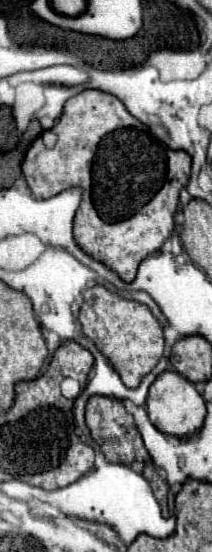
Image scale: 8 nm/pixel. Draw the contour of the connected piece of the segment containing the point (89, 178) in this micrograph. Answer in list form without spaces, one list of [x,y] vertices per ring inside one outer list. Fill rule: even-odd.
[[[84,90],[66,102],[64,112],[56,124],[56,136],[58,136],[58,142],[52,150],[48,150],[42,144],[42,138],[36,138],[24,156],[22,172],[32,194],[38,200],[46,200],[60,194],[62,190],[80,186],[84,194],[78,208],[78,216],[74,218],[76,244],[86,254],[98,258],[108,268],[112,268],[124,282],[132,282],[136,278],[138,264],[146,256],[158,252],[164,240],[172,234],[178,192],[180,188],[186,186],[190,178],[192,158],[182,150],[170,150],[166,144],[154,138],[152,132],[146,126],[142,126],[116,96],[100,92],[100,90]]]

